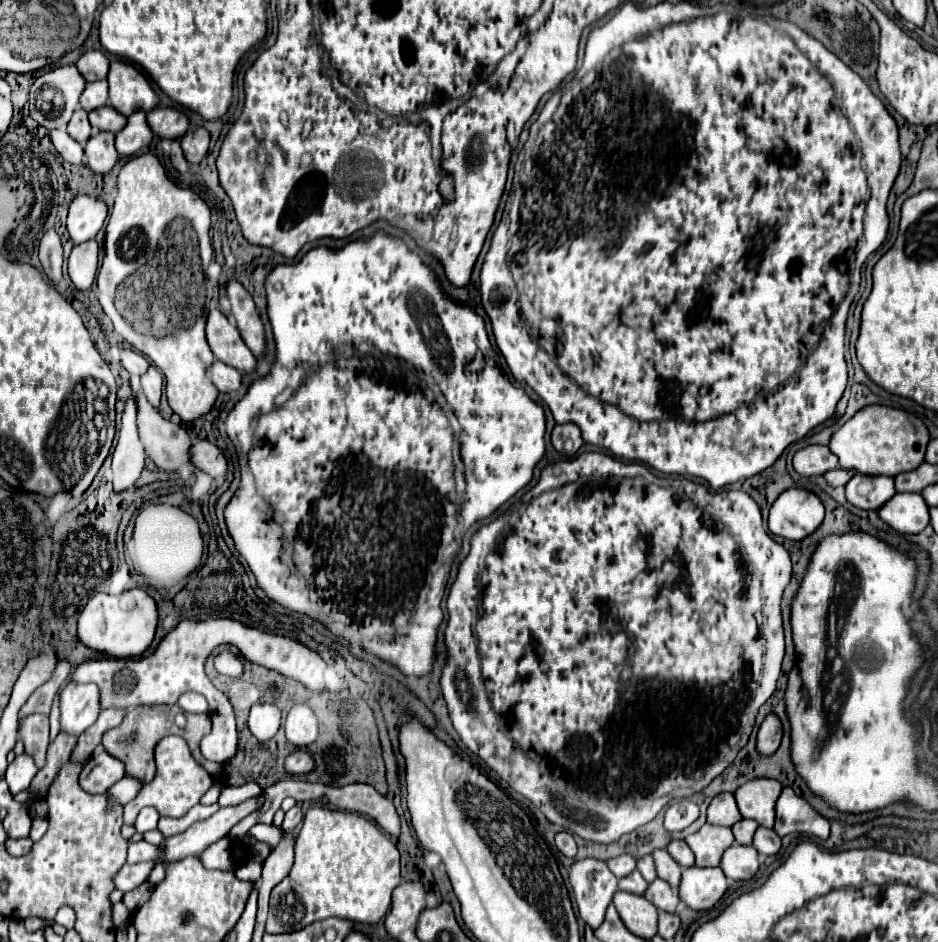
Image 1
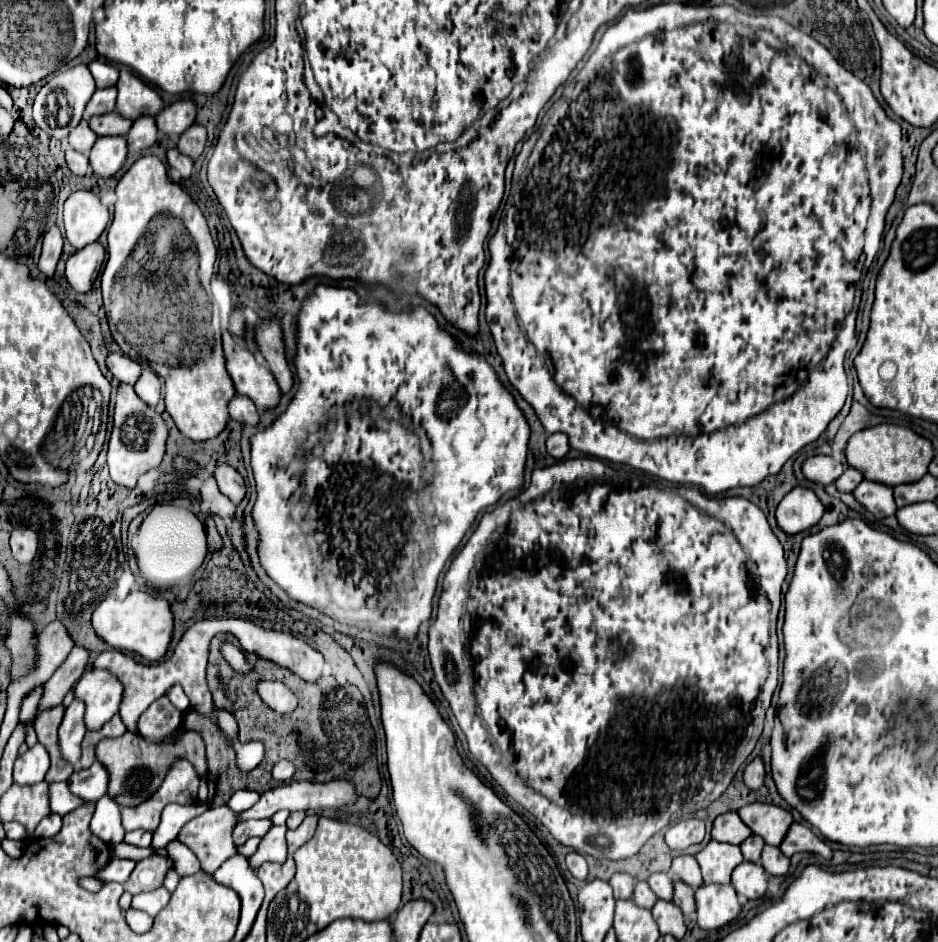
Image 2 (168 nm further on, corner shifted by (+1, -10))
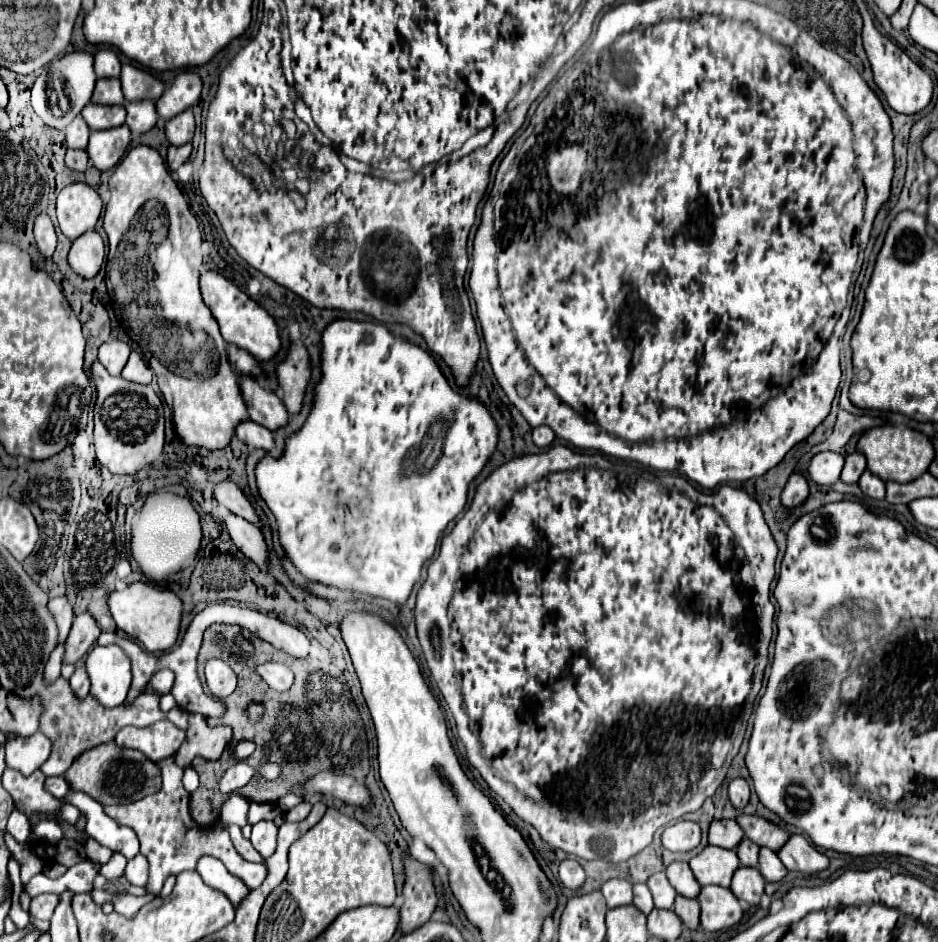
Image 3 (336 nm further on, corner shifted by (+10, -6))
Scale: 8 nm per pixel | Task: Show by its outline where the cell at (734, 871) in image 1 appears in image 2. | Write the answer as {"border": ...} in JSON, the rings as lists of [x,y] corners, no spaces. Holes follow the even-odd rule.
{"border":[[[741,862],[731,878],[733,888],[747,900],[757,900],[767,892],[767,874],[759,864]]]}

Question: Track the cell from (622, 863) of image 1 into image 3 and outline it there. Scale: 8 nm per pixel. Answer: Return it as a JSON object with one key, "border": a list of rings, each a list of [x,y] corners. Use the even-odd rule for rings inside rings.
{"border":[[[612,878],[602,884],[602,894],[608,902],[608,908],[632,904],[632,884],[622,878]]]}

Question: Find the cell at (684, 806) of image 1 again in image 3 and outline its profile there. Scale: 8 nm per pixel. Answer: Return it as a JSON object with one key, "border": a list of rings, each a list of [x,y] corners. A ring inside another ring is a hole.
{"border":[[[680,820],[676,824],[670,824],[662,832],[662,844],[672,852],[692,850],[700,844],[700,826],[690,820]]]}

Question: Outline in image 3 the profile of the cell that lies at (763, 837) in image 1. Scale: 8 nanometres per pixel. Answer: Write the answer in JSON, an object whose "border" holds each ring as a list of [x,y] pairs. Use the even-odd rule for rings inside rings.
{"border":[[[762,848],[760,850],[760,866],[758,866],[758,870],[760,870],[760,874],[768,880],[768,882],[778,882],[778,880],[782,880],[784,876],[786,876],[786,868],[784,868],[784,864],[780,862],[780,858],[778,858],[778,854],[776,852],[772,852],[772,850],[768,850],[768,848]]]}

